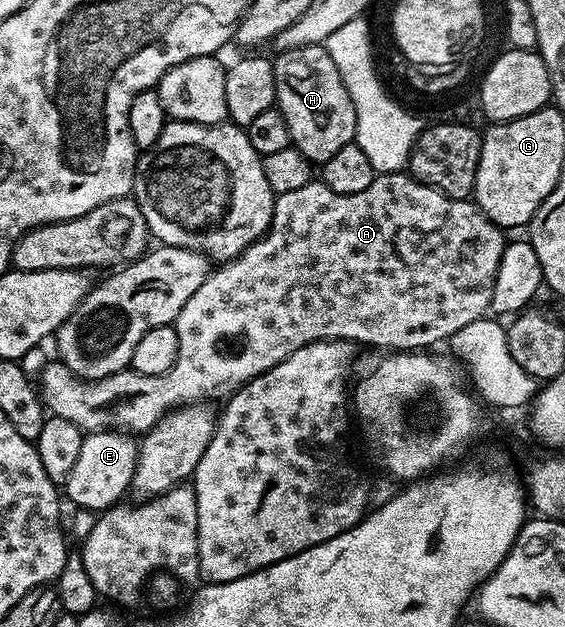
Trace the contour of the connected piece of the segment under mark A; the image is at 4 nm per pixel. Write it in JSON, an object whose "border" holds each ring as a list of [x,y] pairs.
{"border":[[[378,173],[375,174],[372,185],[361,193],[341,195],[321,181],[311,181],[300,189],[292,189],[292,193],[284,193],[277,196],[274,201],[274,220],[270,223],[270,229],[255,241],[248,249],[229,261],[223,262],[219,269],[211,270],[210,276],[184,301],[182,315],[190,315],[190,323],[178,321],[173,324],[174,332],[178,338],[178,356],[168,369],[168,373],[159,375],[138,375],[133,369],[117,371],[103,379],[81,379],[68,369],[61,361],[50,361],[46,364],[40,374],[40,396],[42,406],[46,408],[51,416],[64,418],[73,425],[79,427],[83,433],[91,431],[124,431],[127,433],[145,433],[152,430],[169,411],[175,407],[181,407],[188,403],[201,403],[210,401],[213,395],[225,396],[249,383],[257,375],[263,375],[268,369],[272,369],[280,361],[284,361],[296,349],[300,349],[309,343],[319,343],[325,339],[344,339],[355,345],[367,343],[370,347],[382,347],[378,349],[389,349],[394,353],[409,353],[419,349],[430,349],[433,343],[449,340],[456,333],[456,329],[464,329],[464,325],[472,325],[472,321],[483,318],[491,310],[493,287],[495,277],[500,265],[500,259],[506,246],[503,230],[495,226],[478,204],[470,199],[453,199],[427,183],[421,183],[409,173]]]}

